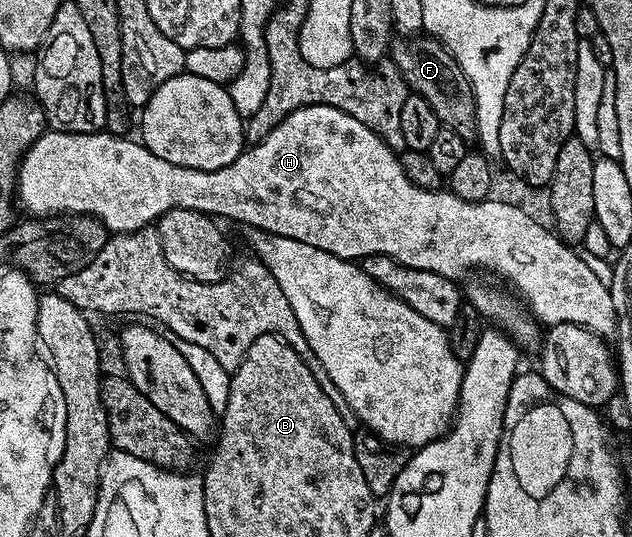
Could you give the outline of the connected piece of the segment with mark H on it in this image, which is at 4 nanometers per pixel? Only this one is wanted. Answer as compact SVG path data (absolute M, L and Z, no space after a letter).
M315 103L314 105L294 109L265 139L253 142L229 167L210 169L209 171L186 169L182 165L170 165L170 161L162 161L162 157L150 153L150 149L146 149L143 142L130 138L123 135L112 135L107 130L86 133L85 135L75 135L69 131L57 131L55 129L45 130L43 135L38 136L32 142L30 149L20 159L20 166L16 173L16 195L18 196L19 206L21 203L28 210L27 214L32 217L90 215L110 233L137 231L155 224L156 220L161 219L167 211L190 209L191 211L201 211L204 215L219 217L221 220L233 219L236 223L241 222L240 224L243 224L244 227L260 227L263 231L278 233L282 237L294 237L294 241L302 241L305 245L314 245L314 249L326 249L326 253L330 253L334 257L363 261L367 255L385 255L402 265L410 265L410 269L426 269L430 273L438 273L442 277L453 281L460 281L460 278L471 267L485 267L486 270L501 275L509 283L507 286L519 296L523 306L527 308L537 323L548 327L569 323L570 325L585 327L586 330L601 337L616 335L616 310L612 300L611 286L605 280L603 283L600 280L599 273L591 267L593 264L587 258L582 257L579 250L573 249L565 243L551 226L543 227L530 212L523 211L522 208L515 207L512 203L503 203L502 200L496 199L497 197L489 197L475 203L474 201L466 201L447 189L431 191L414 185L414 181L410 181L410 177L406 177L406 173L402 169L399 154L392 151L390 145L386 145L386 141L382 137L378 137L378 133L374 133L374 129L362 125L362 121L358 117L350 117L350 113L346 113L342 109L331 107L325 103Z

